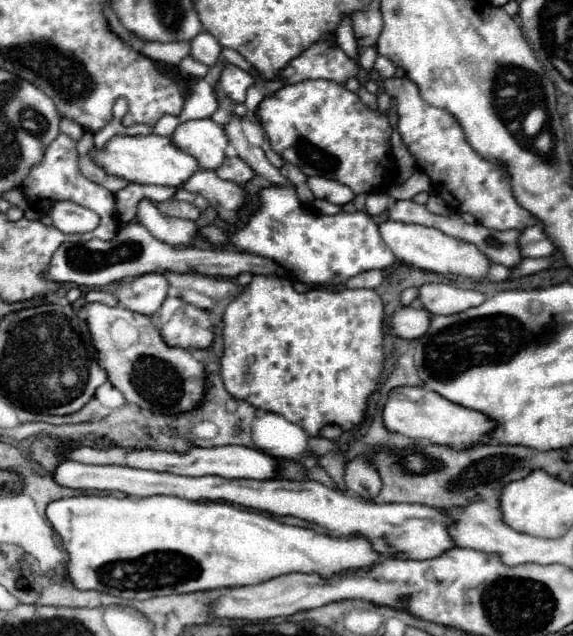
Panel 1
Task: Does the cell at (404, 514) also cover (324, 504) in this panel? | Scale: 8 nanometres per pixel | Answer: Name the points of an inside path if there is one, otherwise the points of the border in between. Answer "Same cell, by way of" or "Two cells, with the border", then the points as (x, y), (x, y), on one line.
Same cell, by way of (323, 505)

